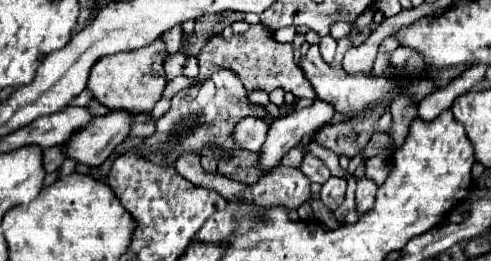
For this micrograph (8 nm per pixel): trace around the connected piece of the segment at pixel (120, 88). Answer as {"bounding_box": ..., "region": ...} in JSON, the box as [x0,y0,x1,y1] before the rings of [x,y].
{"bounding_box":[86,39,168,113],"region":[[[156,39],[152,45],[144,49],[136,49],[130,53],[116,53],[116,55],[106,55],[94,63],[90,69],[88,85],[86,89],[94,95],[94,99],[108,109],[126,109],[132,113],[150,113],[154,103],[160,99],[164,87],[166,87],[166,77],[164,77],[164,59],[168,57],[166,43],[164,39]]]}

